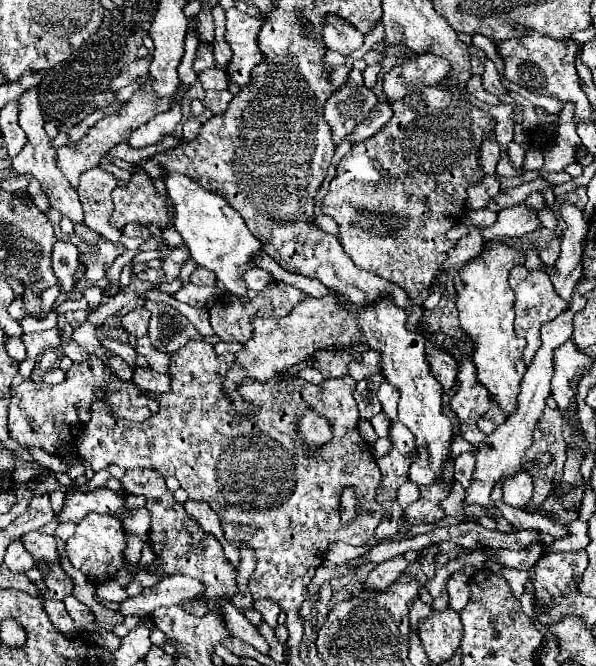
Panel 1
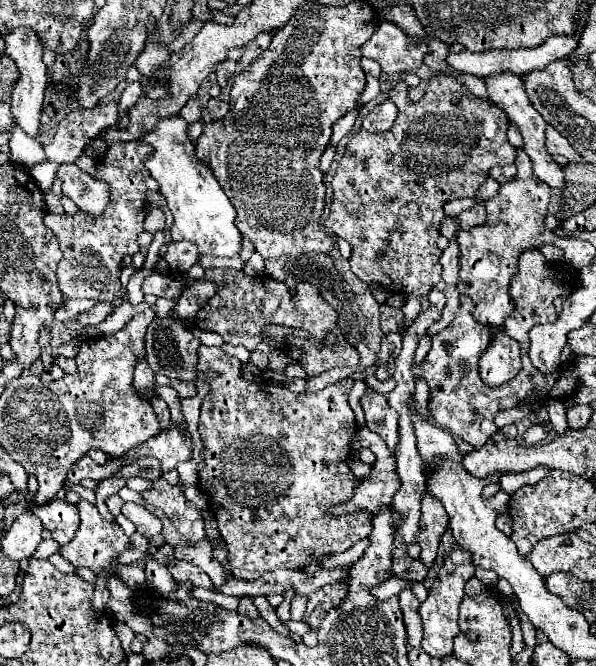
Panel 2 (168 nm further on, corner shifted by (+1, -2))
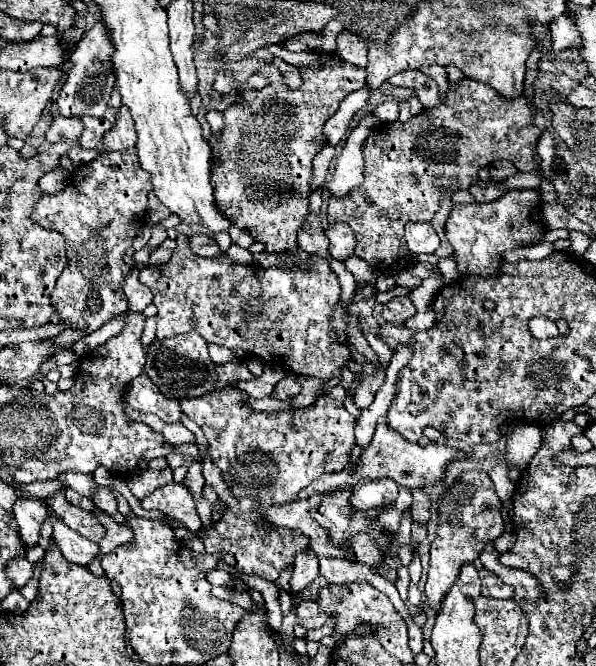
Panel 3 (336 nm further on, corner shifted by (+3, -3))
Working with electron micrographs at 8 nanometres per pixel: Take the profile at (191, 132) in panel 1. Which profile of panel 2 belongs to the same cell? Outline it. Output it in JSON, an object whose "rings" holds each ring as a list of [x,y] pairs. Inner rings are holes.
{"rings":[[[191,95],[191,99],[187,101],[187,105],[181,109],[181,115],[183,115],[183,119],[189,125],[195,123],[197,119],[201,119],[201,101],[199,101],[199,95]]]}

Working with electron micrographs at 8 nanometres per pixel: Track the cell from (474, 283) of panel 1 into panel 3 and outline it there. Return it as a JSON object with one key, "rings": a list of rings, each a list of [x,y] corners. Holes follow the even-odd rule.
{"rings":[[[513,190],[489,204],[455,206],[445,234],[453,246],[459,276],[495,276],[501,272],[503,252],[543,240],[545,224],[541,222],[541,194],[537,190]]]}

